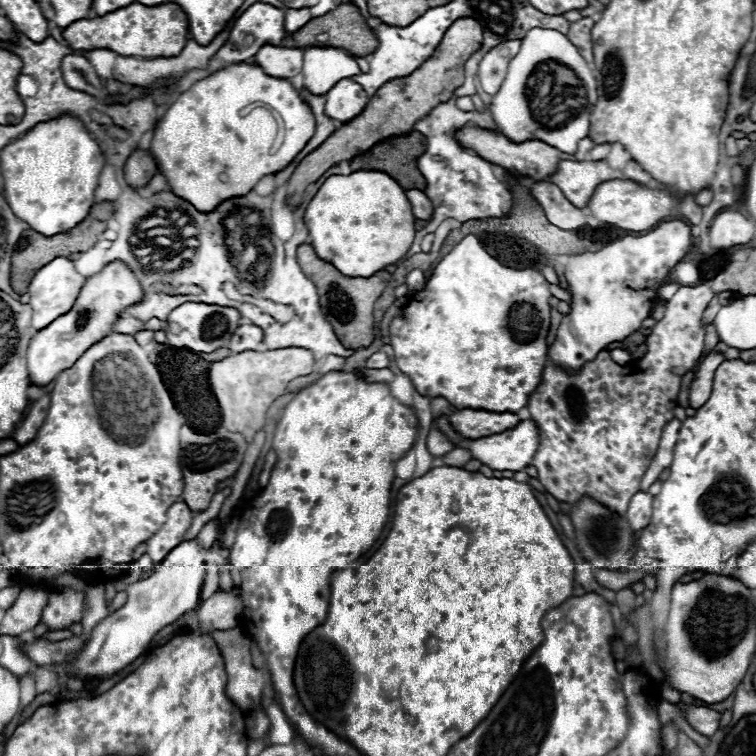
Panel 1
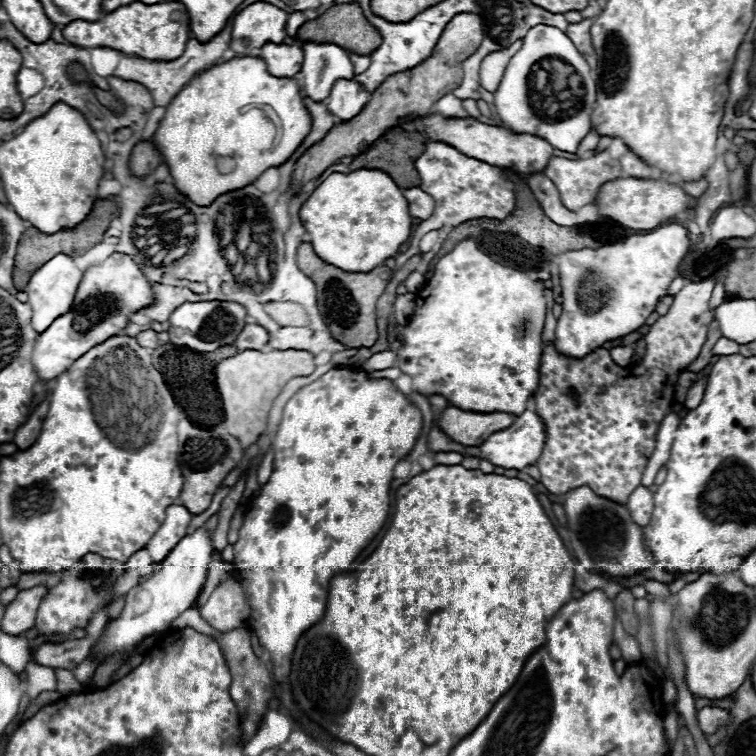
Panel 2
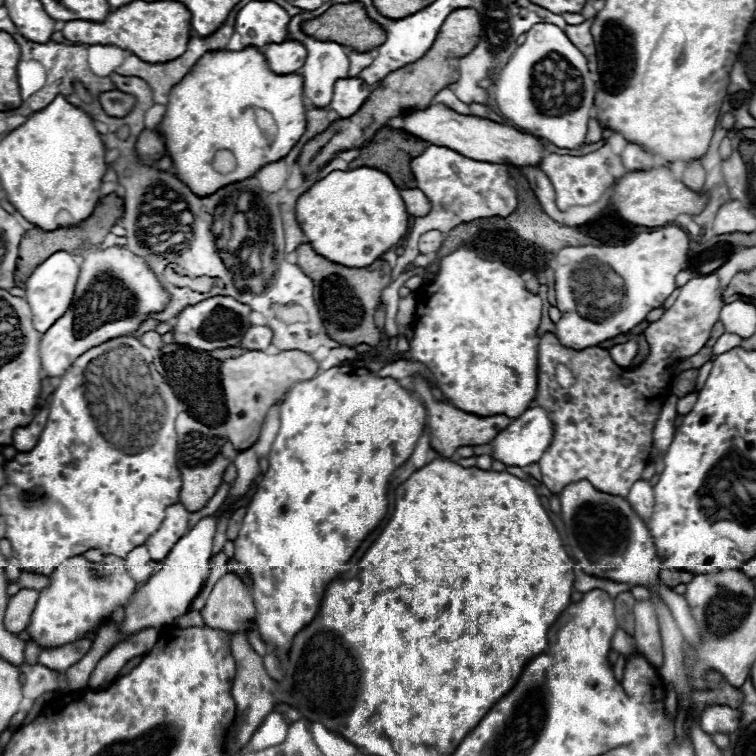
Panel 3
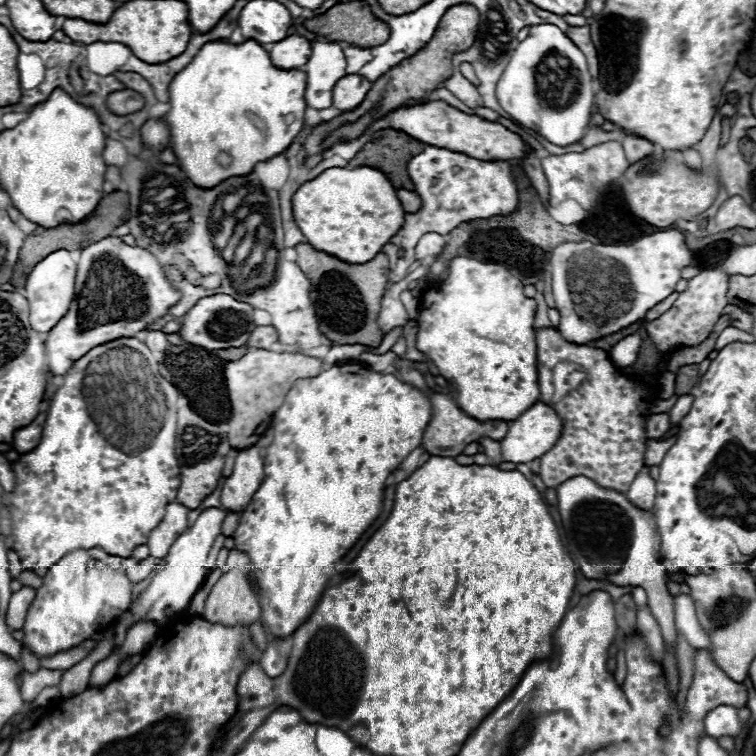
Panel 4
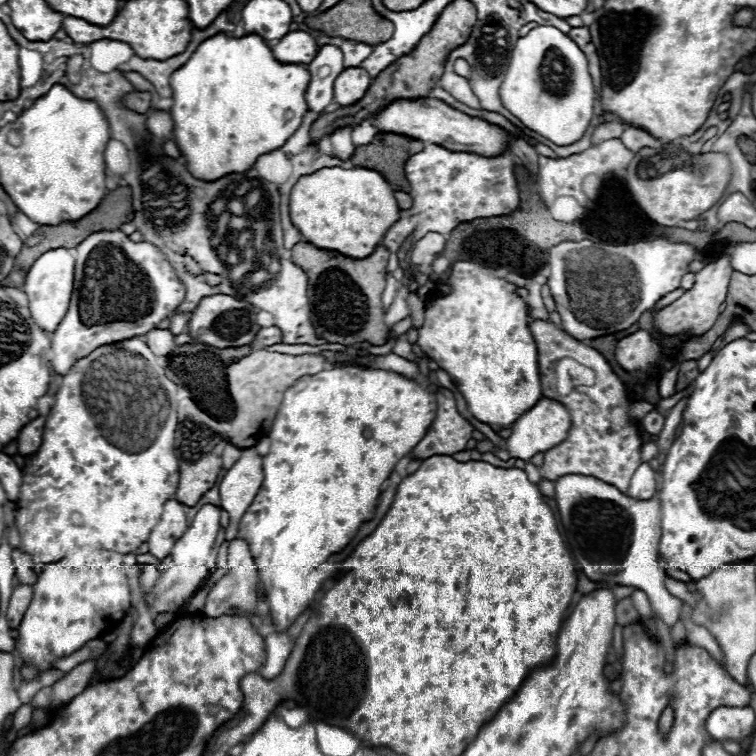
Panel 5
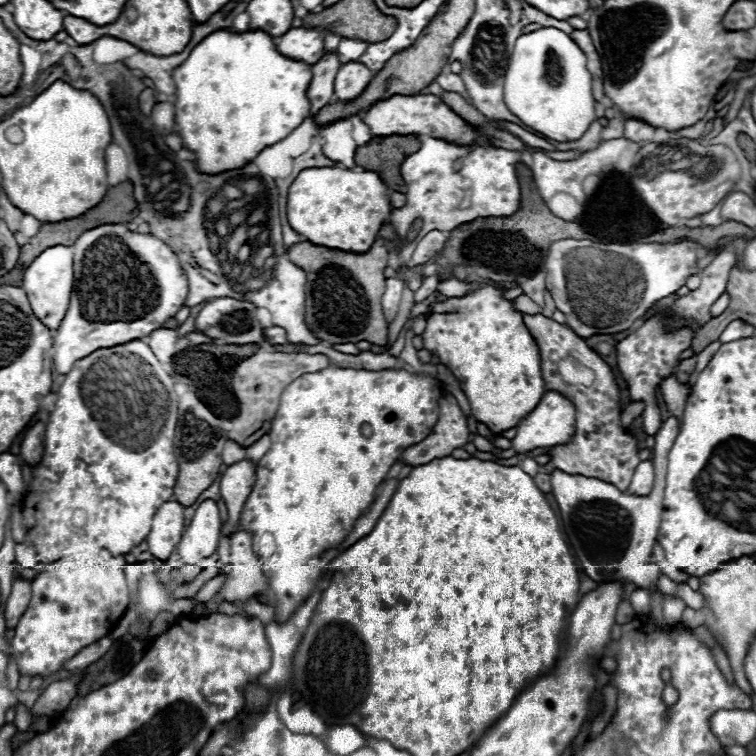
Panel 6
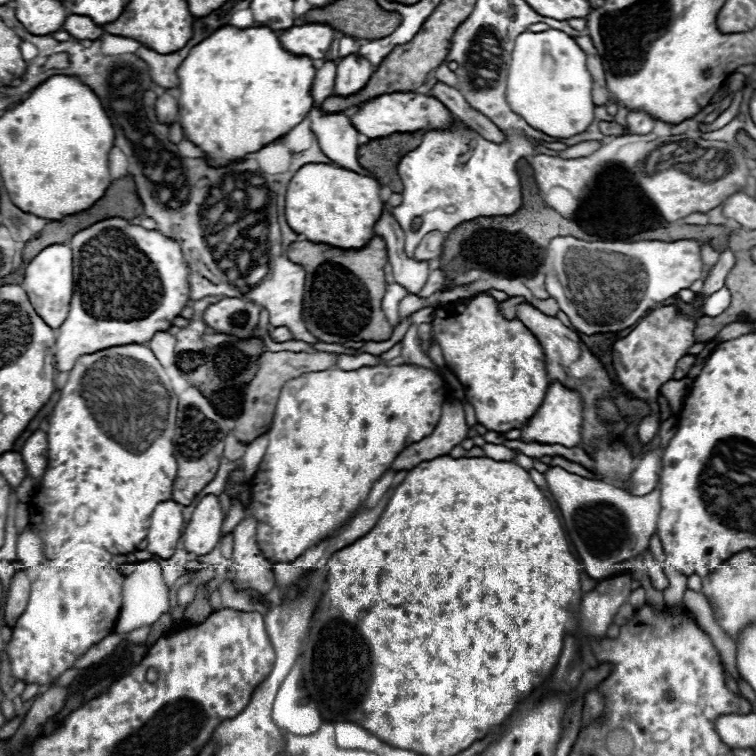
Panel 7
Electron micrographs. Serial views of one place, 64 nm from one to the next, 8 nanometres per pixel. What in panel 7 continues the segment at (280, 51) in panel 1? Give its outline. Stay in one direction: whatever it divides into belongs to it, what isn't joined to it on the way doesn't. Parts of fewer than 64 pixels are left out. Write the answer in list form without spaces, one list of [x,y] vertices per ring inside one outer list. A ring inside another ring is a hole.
[[[304,24],[292,26],[278,34],[284,50],[296,56],[308,56],[312,60],[324,58],[330,42],[334,40],[334,30],[326,24]]]

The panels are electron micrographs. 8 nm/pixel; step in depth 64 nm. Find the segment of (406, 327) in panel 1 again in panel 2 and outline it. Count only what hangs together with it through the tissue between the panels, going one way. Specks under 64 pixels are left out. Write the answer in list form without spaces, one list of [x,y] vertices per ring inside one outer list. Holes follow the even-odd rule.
[[[466,238],[438,260],[432,278],[414,300],[414,312],[410,314],[408,324],[394,328],[396,336],[402,334],[404,338],[404,344],[398,344],[396,348],[396,366],[412,378],[412,388],[418,394],[442,394],[460,410],[522,414],[540,382],[544,320],[544,282],[494,262],[472,238]]]

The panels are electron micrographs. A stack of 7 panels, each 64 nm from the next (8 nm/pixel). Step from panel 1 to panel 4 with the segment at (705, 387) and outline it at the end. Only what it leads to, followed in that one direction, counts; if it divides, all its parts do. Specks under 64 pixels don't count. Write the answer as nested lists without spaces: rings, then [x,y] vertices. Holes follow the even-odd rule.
[[[688,394],[688,396],[680,396],[680,398],[676,400],[676,404],[674,404],[674,406],[672,406],[672,410],[670,410],[670,420],[672,420],[672,426],[680,424],[680,420],[682,420],[682,418],[690,412],[692,402],[694,402],[694,396],[692,396],[692,394]]]

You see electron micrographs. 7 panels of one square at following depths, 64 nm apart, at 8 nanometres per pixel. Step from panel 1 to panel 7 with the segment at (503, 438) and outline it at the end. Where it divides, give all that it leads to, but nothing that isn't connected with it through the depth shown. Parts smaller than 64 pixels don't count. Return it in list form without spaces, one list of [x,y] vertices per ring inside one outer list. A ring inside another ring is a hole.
[[[550,384],[540,408],[528,420],[528,424],[520,430],[522,442],[536,442],[536,444],[562,444],[572,448],[580,442],[580,428],[582,428],[582,400],[578,392],[566,390],[562,384]]]

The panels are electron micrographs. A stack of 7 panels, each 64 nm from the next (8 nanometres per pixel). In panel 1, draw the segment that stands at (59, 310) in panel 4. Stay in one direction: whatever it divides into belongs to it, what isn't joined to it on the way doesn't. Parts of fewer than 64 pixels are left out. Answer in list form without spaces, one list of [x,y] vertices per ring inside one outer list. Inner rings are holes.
[[[58,256],[58,258],[54,258],[52,262],[48,262],[46,266],[42,266],[42,268],[34,274],[34,278],[32,278],[30,286],[28,286],[30,306],[32,306],[32,326],[34,326],[36,330],[42,330],[42,328],[46,328],[54,318],[66,314],[66,312],[74,306],[74,302],[76,302],[76,298],[78,298],[82,286],[84,286],[84,278],[76,272],[72,260],[68,260],[68,258],[64,258],[64,256]]]

